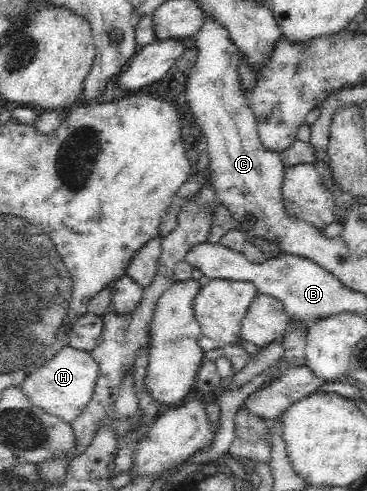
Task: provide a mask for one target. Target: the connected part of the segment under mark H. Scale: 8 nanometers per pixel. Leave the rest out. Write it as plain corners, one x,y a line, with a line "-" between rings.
65,346
41,367
29,372
20,388
33,405
71,424
78,415
81,415
93,397
97,378
98,363
95,358
89,352

